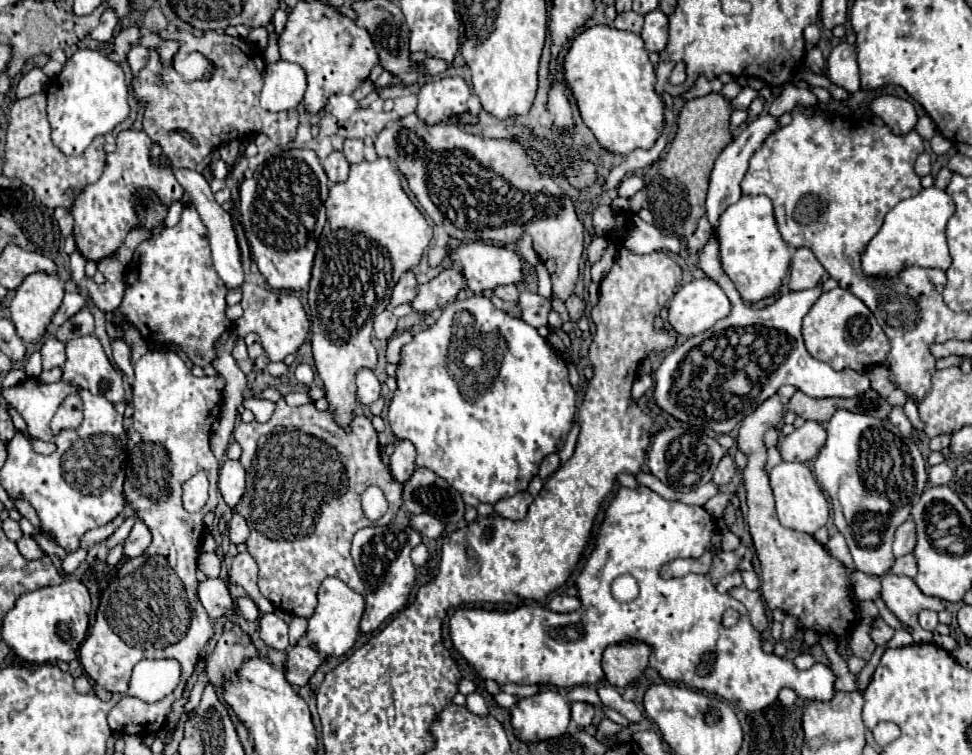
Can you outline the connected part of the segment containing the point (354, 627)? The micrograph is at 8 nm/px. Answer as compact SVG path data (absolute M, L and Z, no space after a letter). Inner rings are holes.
M326 578L318 592L318 606L314 616L308 620L308 632L306 638L310 644L316 646L324 656L344 656L358 638L358 624L364 614L366 602L364 596L354 592L346 582L340 578Z

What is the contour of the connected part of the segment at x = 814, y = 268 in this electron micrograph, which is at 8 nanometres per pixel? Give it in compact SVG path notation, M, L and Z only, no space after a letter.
M796 248L792 256L790 266L790 290L800 292L808 290L820 284L820 280L826 276L826 268L818 262L814 252L810 248Z

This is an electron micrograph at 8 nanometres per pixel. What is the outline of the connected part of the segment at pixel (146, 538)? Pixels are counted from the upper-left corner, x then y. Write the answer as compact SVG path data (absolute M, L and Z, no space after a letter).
M138 520L138 522L132 526L132 532L130 532L130 536L126 538L126 542L124 542L124 554L126 554L128 558L136 558L136 556L144 554L144 550L146 550L148 544L150 544L150 540L152 540L152 534L150 534L148 526L146 526L142 520Z

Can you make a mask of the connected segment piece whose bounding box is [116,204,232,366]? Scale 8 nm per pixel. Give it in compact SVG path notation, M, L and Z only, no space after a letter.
M188 204L182 210L180 222L174 228L164 228L154 234L150 240L142 242L134 252L130 262L128 278L126 278L126 292L124 302L118 314L124 314L130 324L134 324L142 338L148 342L162 342L162 344L176 344L180 350L190 358L196 366L208 366L216 360L216 342L218 338L232 328L232 322L226 318L226 294L228 288L220 280L218 272L214 270L208 246L208 230L200 220L196 206Z

